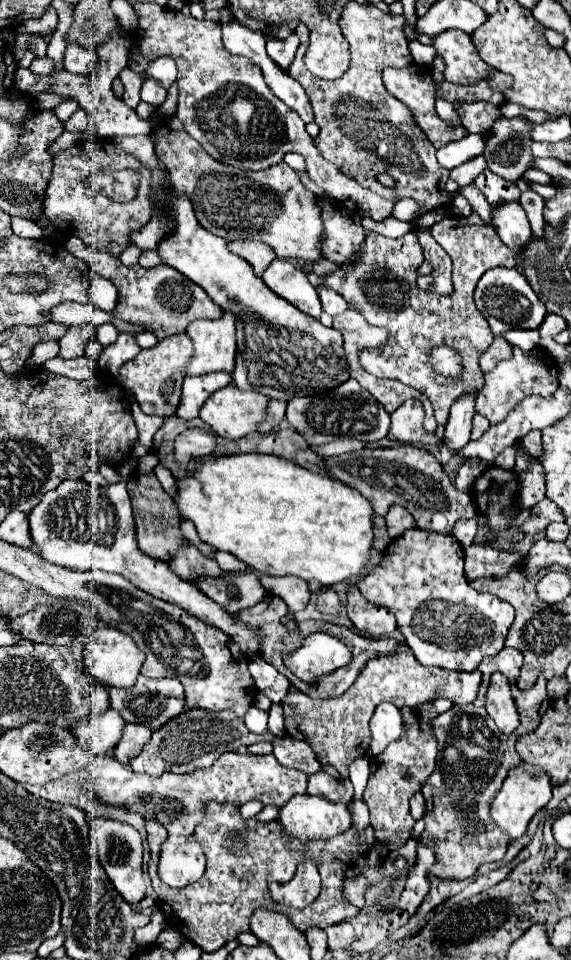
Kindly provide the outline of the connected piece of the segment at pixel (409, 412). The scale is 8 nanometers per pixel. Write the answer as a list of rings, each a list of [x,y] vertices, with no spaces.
[[[406,400],[394,414],[392,414],[392,426],[388,432],[390,440],[396,442],[420,442],[430,444],[430,434],[422,428],[424,408],[418,400]]]

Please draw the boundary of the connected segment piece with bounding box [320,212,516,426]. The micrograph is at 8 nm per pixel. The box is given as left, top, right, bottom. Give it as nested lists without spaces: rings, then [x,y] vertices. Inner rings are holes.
[[[472,212],[468,218],[448,214],[446,218],[430,226],[430,234],[454,260],[452,294],[442,296],[416,288],[418,268],[424,256],[418,234],[414,232],[408,232],[398,240],[372,232],[362,244],[358,258],[350,264],[338,266],[336,272],[322,276],[320,286],[344,296],[344,300],[370,324],[388,328],[388,346],[384,350],[364,350],[360,354],[360,364],[374,376],[396,378],[426,394],[432,400],[438,426],[444,426],[449,417],[450,406],[454,400],[458,400],[458,396],[480,392],[484,388],[484,374],[482,370],[478,370],[478,358],[488,350],[494,334],[490,332],[486,318],[478,312],[474,304],[474,288],[484,272],[498,266],[516,266],[516,256],[510,248],[502,244],[496,230],[490,224],[484,224],[476,212]],[[442,344],[448,344],[460,352],[466,366],[460,380],[448,380],[432,374],[428,354],[434,346]]]

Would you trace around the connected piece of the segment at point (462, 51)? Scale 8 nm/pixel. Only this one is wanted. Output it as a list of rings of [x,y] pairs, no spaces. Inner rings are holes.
[[[446,30],[432,38],[434,50],[442,56],[446,68],[444,78],[454,84],[476,84],[482,78],[490,78],[494,90],[504,92],[512,84],[512,76],[492,70],[480,60],[470,36],[462,30]]]

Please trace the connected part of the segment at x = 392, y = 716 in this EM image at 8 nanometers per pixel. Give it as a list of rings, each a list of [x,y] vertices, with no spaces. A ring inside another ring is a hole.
[[[382,702],[374,710],[374,716],[370,720],[370,730],[372,730],[372,742],[368,748],[370,756],[376,756],[378,752],[384,752],[388,744],[394,740],[400,740],[404,736],[404,720],[402,712],[390,704]]]

